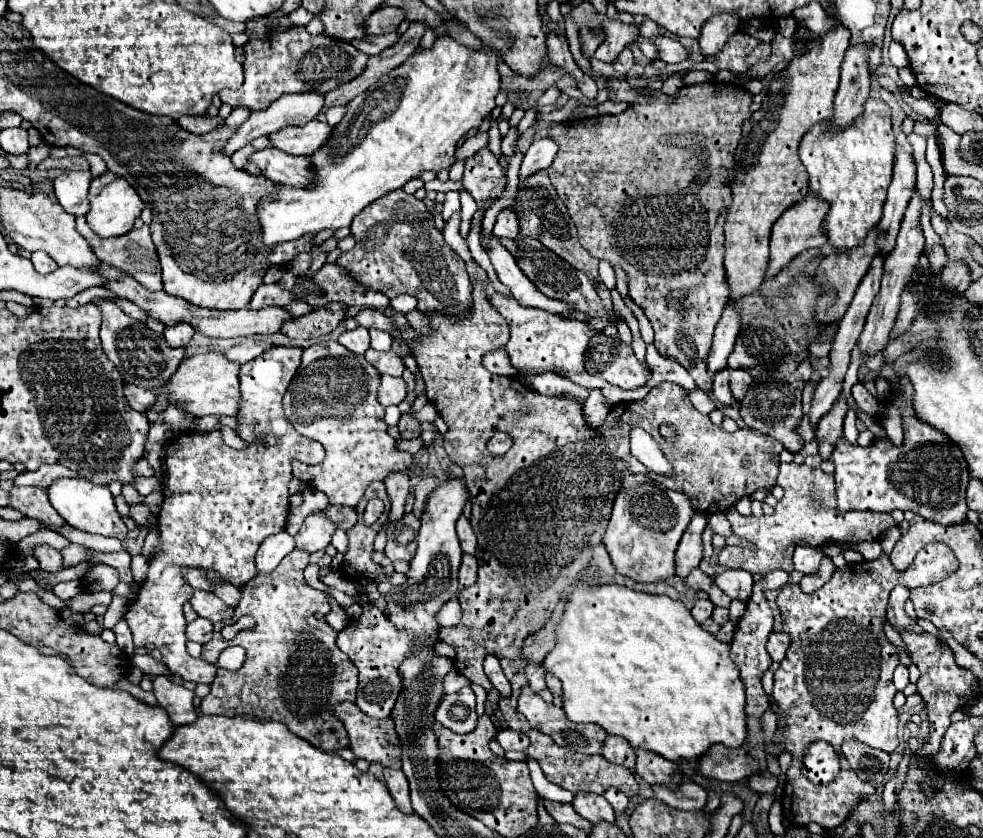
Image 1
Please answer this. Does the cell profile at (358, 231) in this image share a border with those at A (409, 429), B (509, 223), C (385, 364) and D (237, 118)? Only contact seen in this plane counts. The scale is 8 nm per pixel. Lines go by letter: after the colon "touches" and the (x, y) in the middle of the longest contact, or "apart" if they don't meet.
A: apart
B: apart
C: apart
D: apart

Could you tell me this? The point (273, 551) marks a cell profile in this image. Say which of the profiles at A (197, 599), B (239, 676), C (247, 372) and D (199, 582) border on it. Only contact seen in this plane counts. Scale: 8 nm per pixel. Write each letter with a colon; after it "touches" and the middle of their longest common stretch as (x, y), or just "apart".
A: apart
B: touches (277, 564)
C: touches (261, 544)
D: apart

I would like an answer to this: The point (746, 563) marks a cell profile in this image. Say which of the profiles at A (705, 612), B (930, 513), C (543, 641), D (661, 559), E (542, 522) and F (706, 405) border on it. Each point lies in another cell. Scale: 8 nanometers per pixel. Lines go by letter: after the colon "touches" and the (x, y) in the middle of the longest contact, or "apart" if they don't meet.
A: apart
B: touches (851, 510)
C: apart
D: apart
E: touches (777, 473)
F: apart

